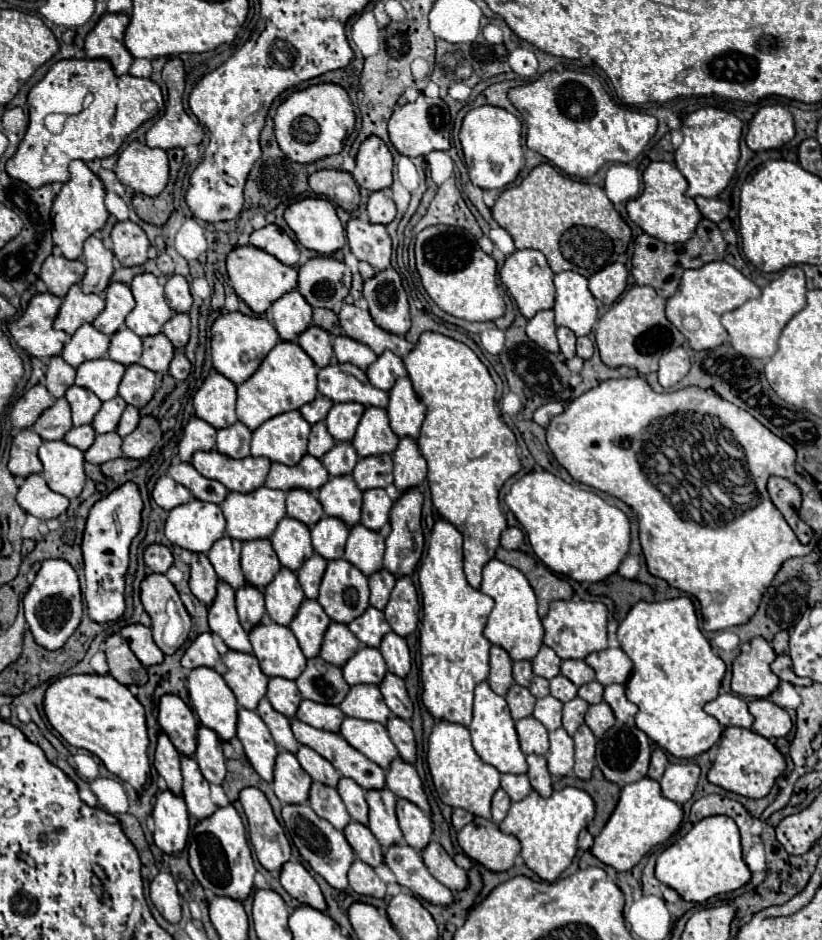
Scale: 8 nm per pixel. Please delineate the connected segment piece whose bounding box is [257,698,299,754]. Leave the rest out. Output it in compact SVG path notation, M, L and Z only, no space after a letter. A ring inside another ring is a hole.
M263 698L263 700L259 702L257 714L263 718L263 722L267 724L267 728L271 730L271 736L275 738L275 742L277 742L281 748L285 748L285 750L289 750L289 752L295 754L297 748L299 748L299 742L295 740L295 736L293 736L293 732L291 732L289 718L283 716L281 712L277 712L277 710L269 704L267 698Z

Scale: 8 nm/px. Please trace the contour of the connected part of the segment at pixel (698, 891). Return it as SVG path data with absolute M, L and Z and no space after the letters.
M707 816L697 822L681 840L663 850L655 864L655 878L679 892L689 902L705 902L723 892L733 892L751 880L751 870L743 862L739 828L729 816Z

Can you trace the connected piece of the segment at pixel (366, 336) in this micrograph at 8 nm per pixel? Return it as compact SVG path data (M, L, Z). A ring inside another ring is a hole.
M343 304L339 310L341 328L351 338L367 344L375 354L381 354L385 350L391 350L397 356L407 356L415 344L405 340L405 336L393 334L381 326L377 326L369 314L369 310L361 310L355 304Z

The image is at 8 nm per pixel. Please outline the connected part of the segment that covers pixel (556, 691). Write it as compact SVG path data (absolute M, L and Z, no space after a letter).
M555 676L553 680L549 680L549 688L551 688L551 696L555 696L557 700L561 700L561 702L569 702L569 700L573 700L575 696L577 696L577 686L571 682L571 680L567 680L565 676Z

